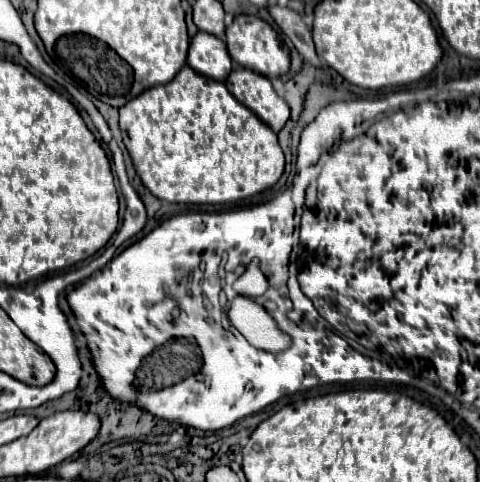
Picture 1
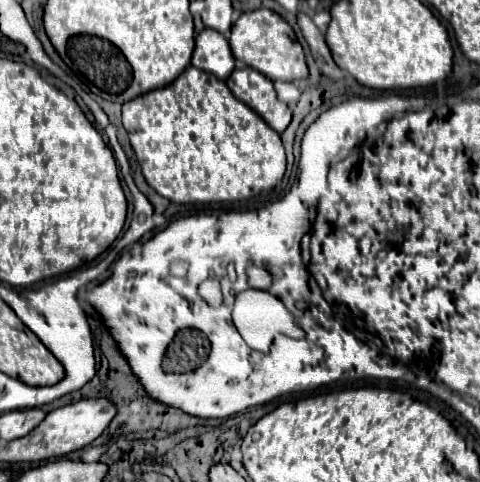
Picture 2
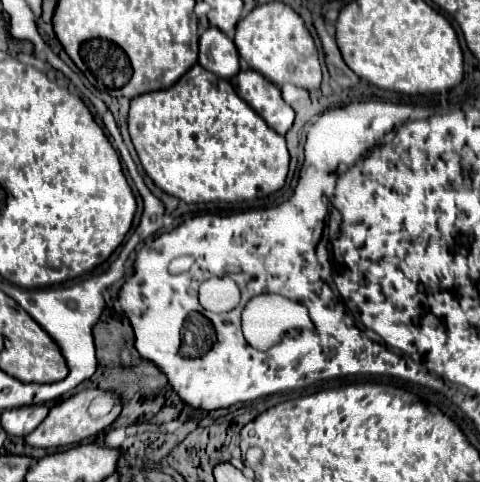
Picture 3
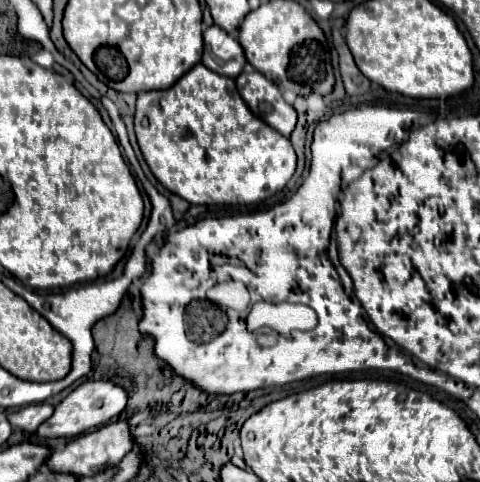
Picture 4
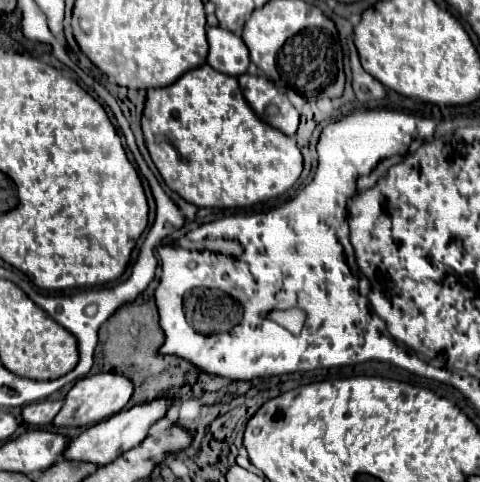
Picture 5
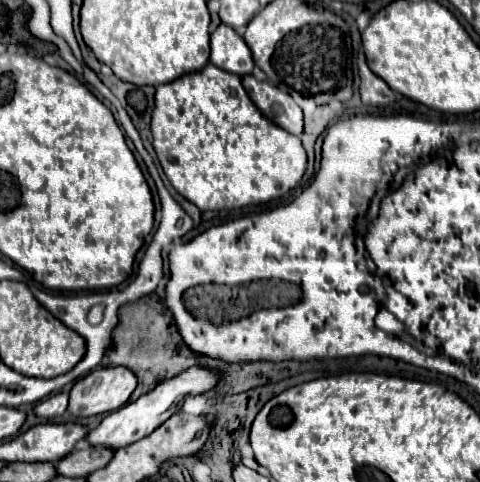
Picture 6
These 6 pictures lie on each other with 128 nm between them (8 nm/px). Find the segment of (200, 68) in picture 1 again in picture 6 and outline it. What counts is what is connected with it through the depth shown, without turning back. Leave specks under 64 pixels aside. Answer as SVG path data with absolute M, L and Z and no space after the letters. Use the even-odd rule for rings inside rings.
M220 24L210 36L210 62L226 72L246 76L254 68L254 60L246 42L226 24Z

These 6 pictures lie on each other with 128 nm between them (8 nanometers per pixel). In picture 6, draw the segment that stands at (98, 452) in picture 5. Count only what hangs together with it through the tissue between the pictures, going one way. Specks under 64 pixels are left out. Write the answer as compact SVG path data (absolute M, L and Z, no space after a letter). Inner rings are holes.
M198 366L188 368L182 374L178 374L176 378L160 382L152 392L140 396L136 402L130 402L130 404L122 406L120 410L110 412L94 430L88 432L86 442L90 446L102 446L102 448L108 448L108 450L116 452L116 450L148 436L156 426L166 422L172 414L176 414L182 408L184 398L204 394L206 390L210 390L216 384L216 380L218 380L218 376L216 376L214 370L206 370L206 368L198 368Z

